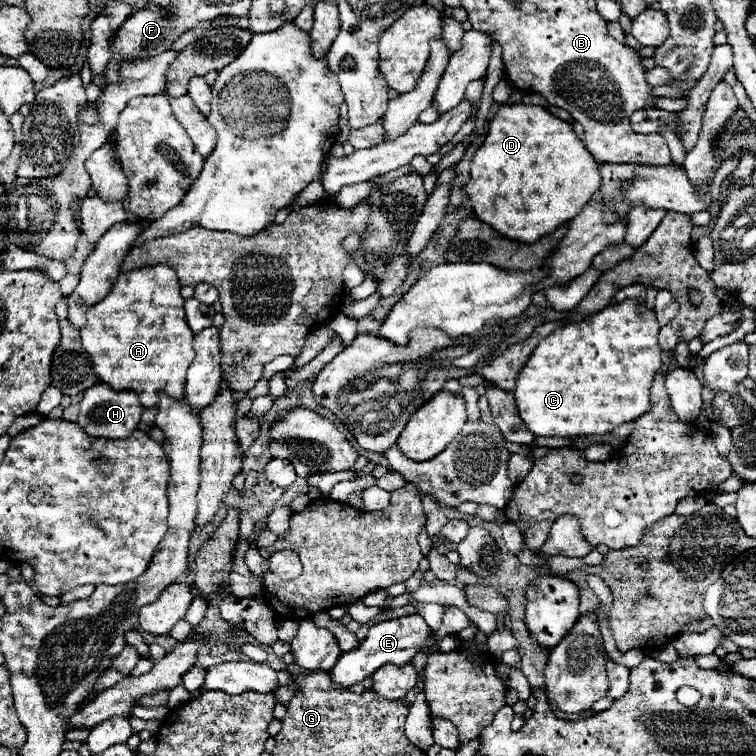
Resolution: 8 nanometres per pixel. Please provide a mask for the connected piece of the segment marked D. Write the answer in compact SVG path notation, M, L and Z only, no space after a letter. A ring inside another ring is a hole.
M502 104L494 114L484 144L476 150L470 164L470 182L466 184L474 214L490 224L498 234L520 242L534 242L550 234L560 224L572 220L600 188L596 160L574 134L572 126L556 118L548 108L532 104Z

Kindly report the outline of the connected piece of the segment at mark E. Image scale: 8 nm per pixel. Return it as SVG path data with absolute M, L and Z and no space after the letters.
M410 614L410 616L402 616L402 618L372 624L370 630L368 630L368 636L364 638L364 642L360 642L358 648L342 654L338 664L330 670L330 676L340 688L350 688L352 684L360 684L366 676L376 672L384 664L394 664L398 668L406 666L414 660L414 656L426 644L430 632L432 632L430 626L418 614Z

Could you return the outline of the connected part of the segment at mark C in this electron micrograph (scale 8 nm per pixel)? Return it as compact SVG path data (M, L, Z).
M628 298L620 304L610 304L602 312L588 316L582 322L572 322L556 328L532 352L528 364L518 374L514 398L520 418L534 436L586 436L608 434L624 422L632 422L650 410L650 384L662 368L662 350L658 344L660 324L656 312L646 304Z

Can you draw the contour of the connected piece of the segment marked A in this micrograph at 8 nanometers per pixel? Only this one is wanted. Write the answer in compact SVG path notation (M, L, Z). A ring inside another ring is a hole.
M156 264L156 266L144 266L130 272L122 272L116 284L112 286L110 294L88 308L86 318L88 322L80 330L82 346L90 354L94 374L102 382L110 384L114 390L132 388L140 396L142 406L156 406L158 392L166 392L174 400L184 398L186 370L194 358L194 350L192 350L194 334L186 324L184 298L180 294L180 282L172 268L164 264Z

